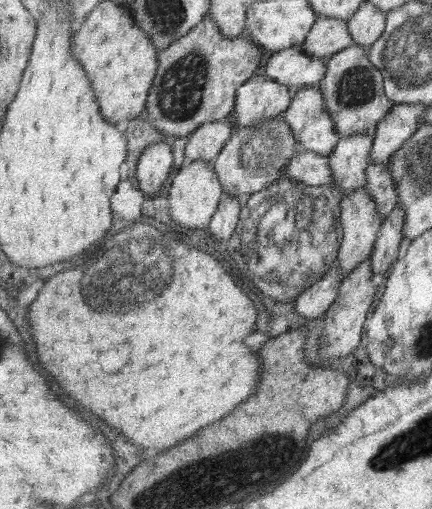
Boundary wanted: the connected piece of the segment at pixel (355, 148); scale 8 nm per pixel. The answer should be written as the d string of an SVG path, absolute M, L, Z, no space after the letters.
M372 134L341 138L329 155L330 169L336 181L336 191L340 195L352 193L368 183L366 170L372 161L370 148L374 144L374 138L376 137Z

